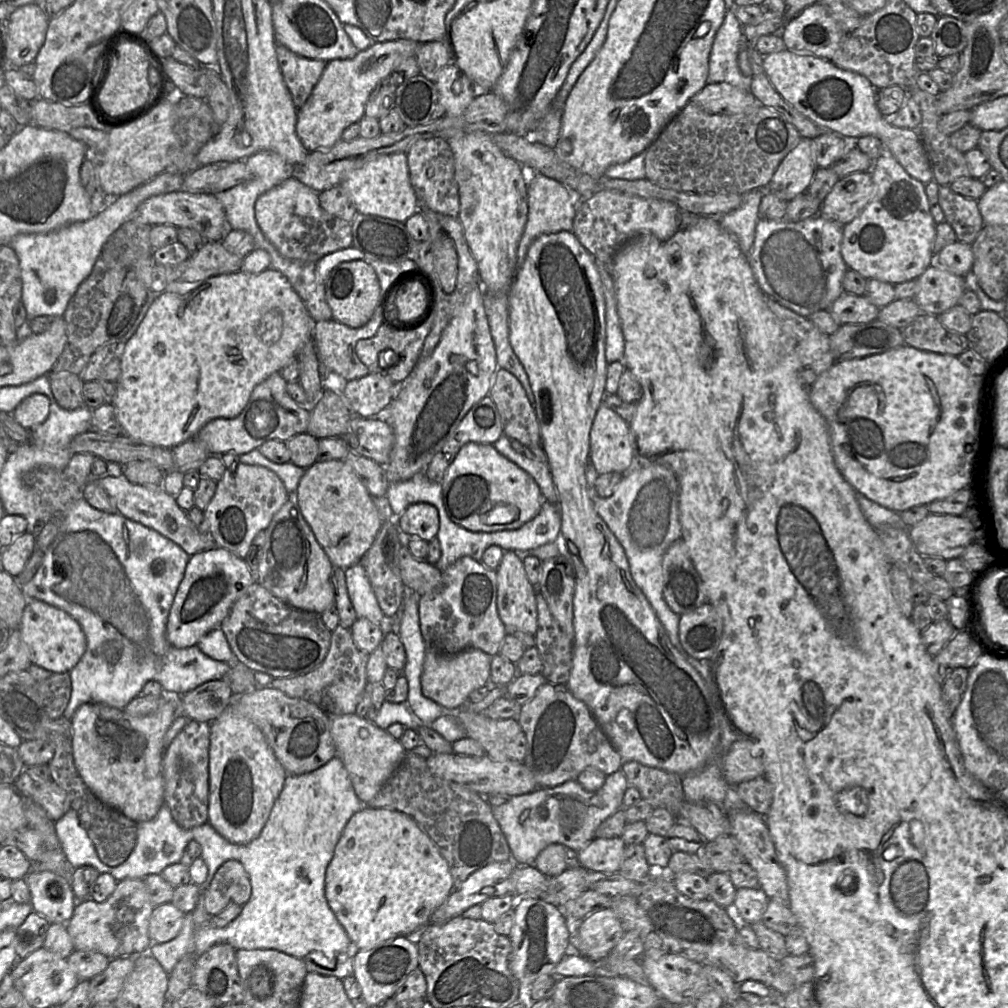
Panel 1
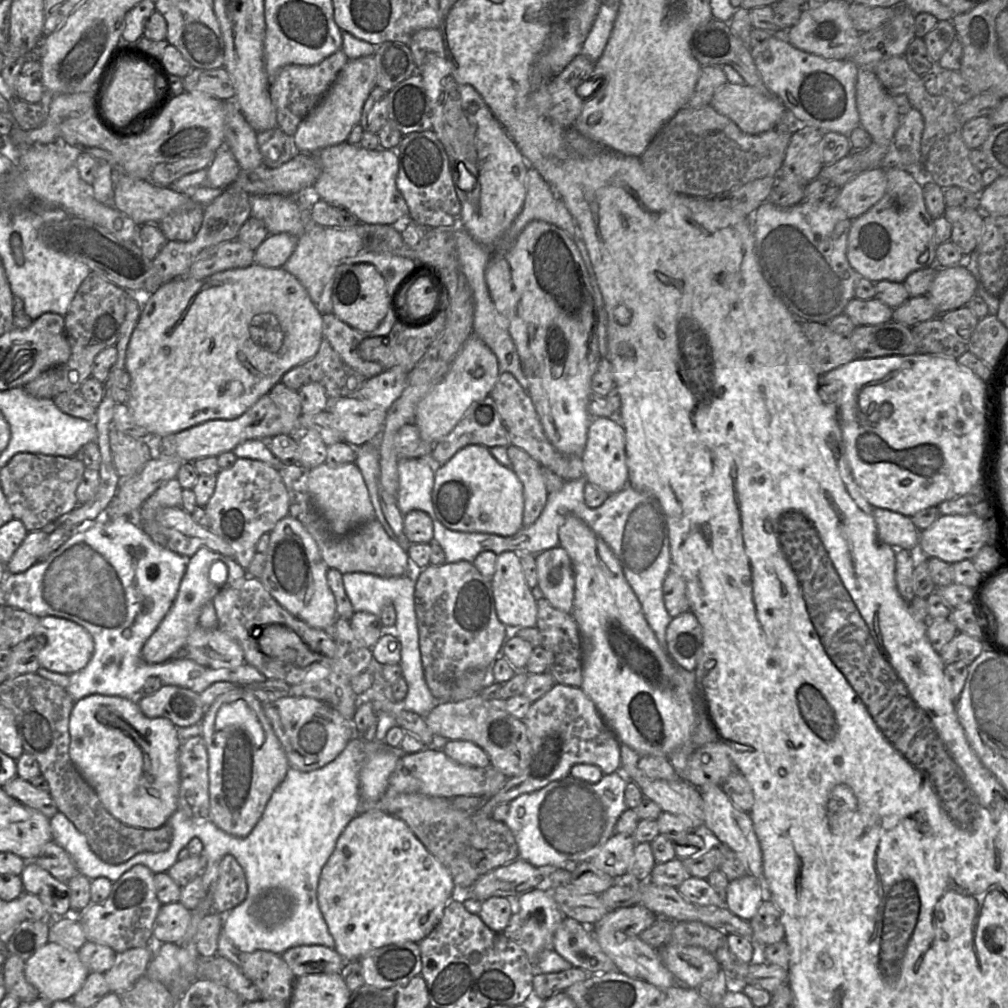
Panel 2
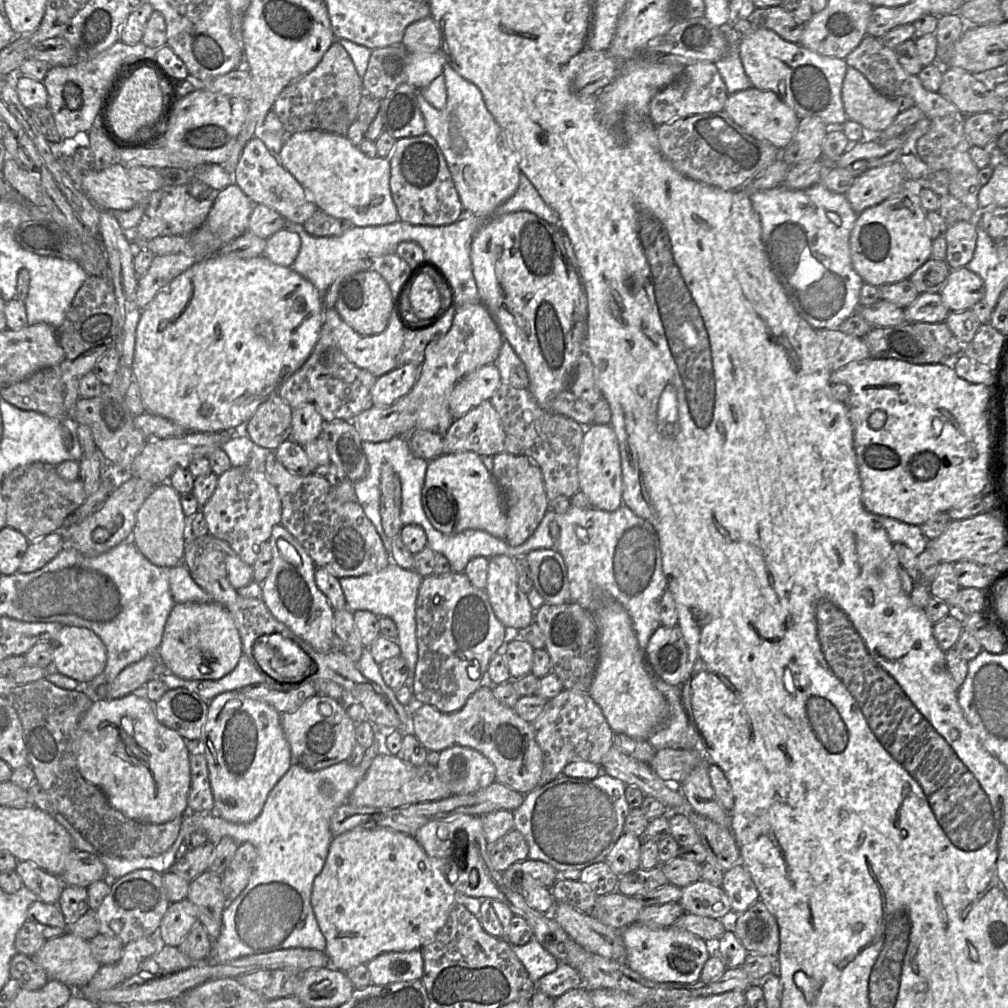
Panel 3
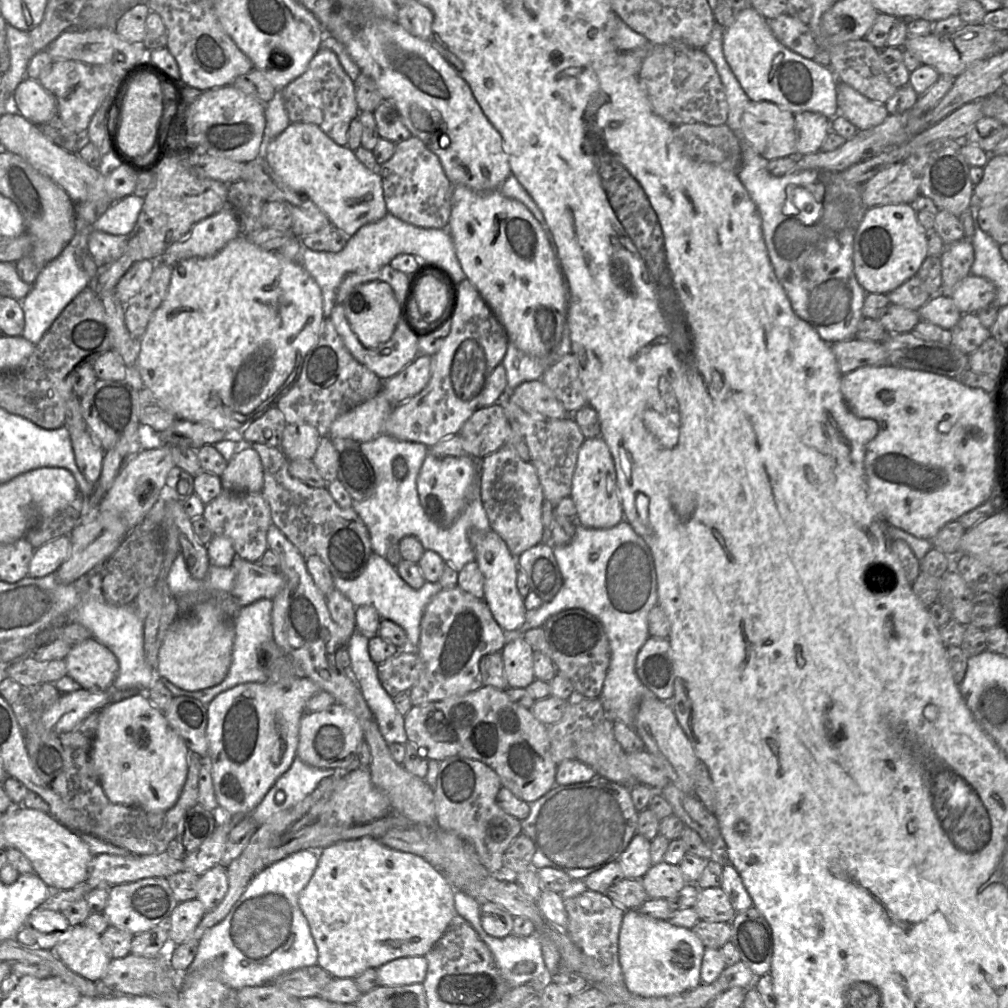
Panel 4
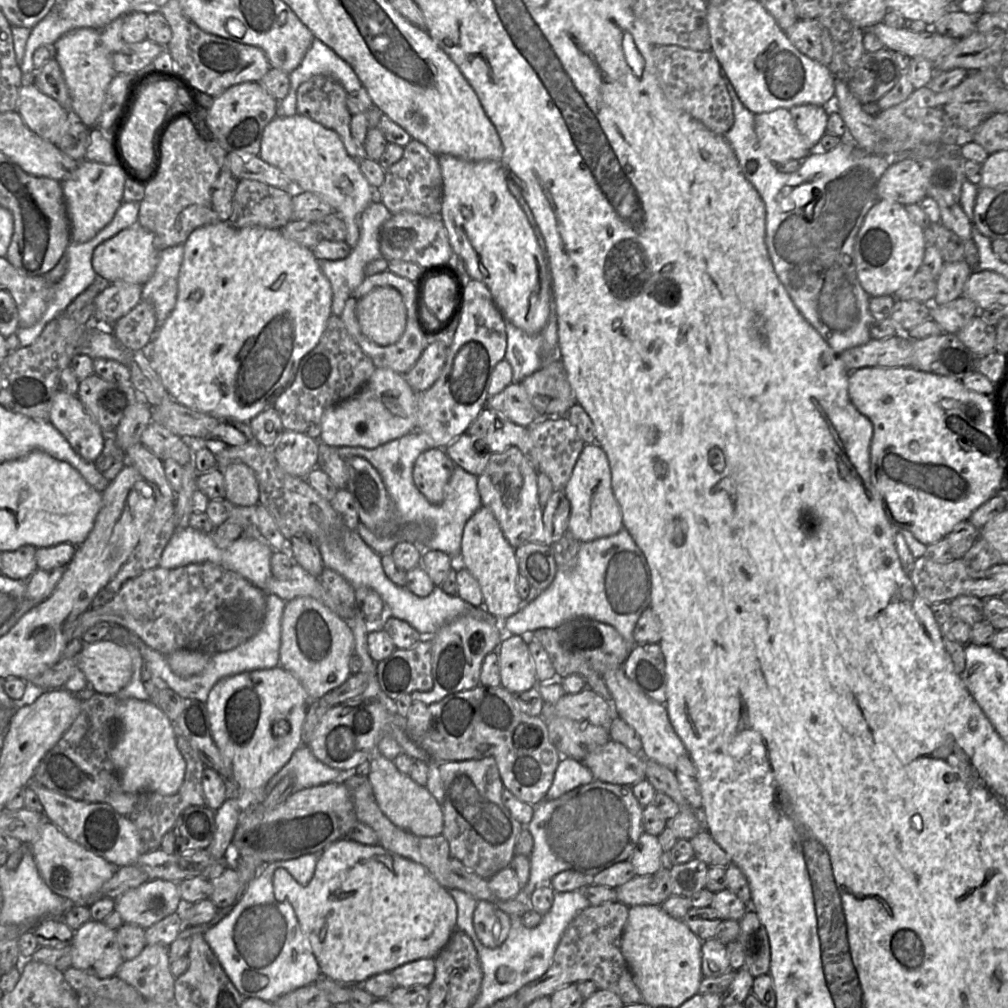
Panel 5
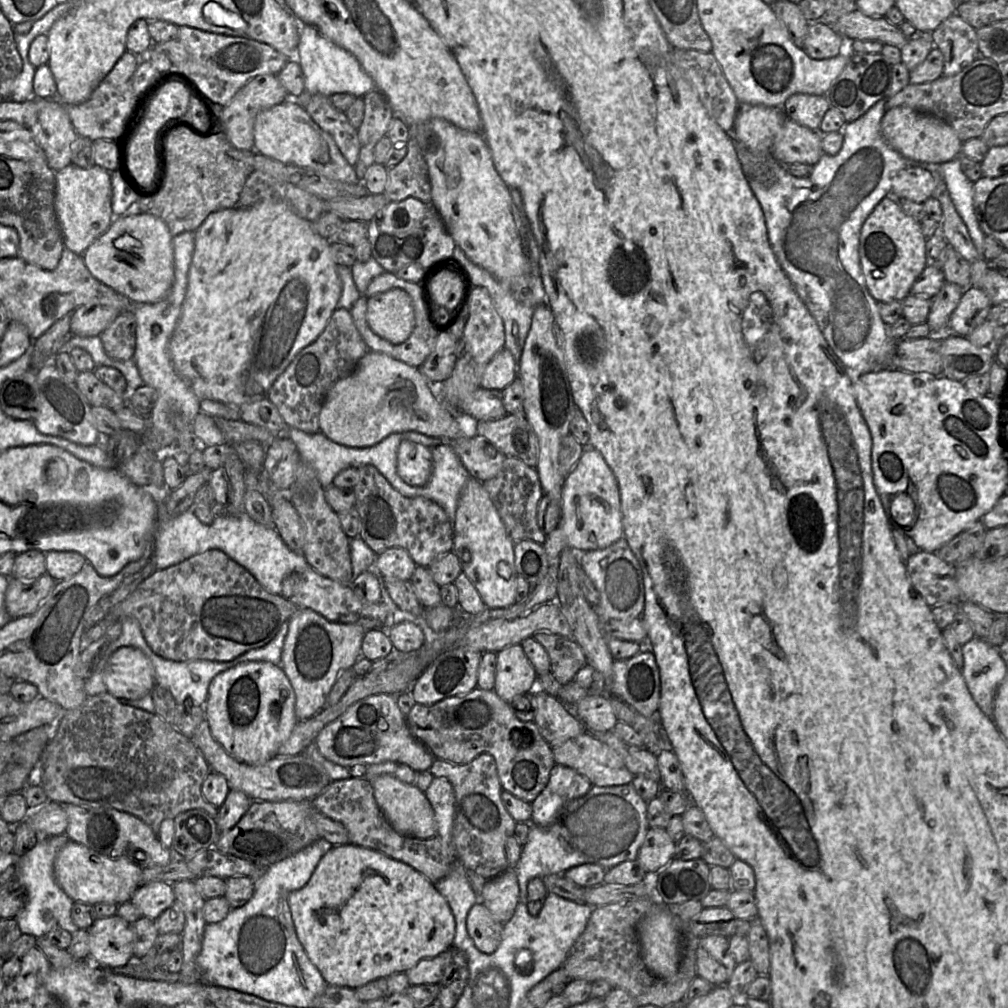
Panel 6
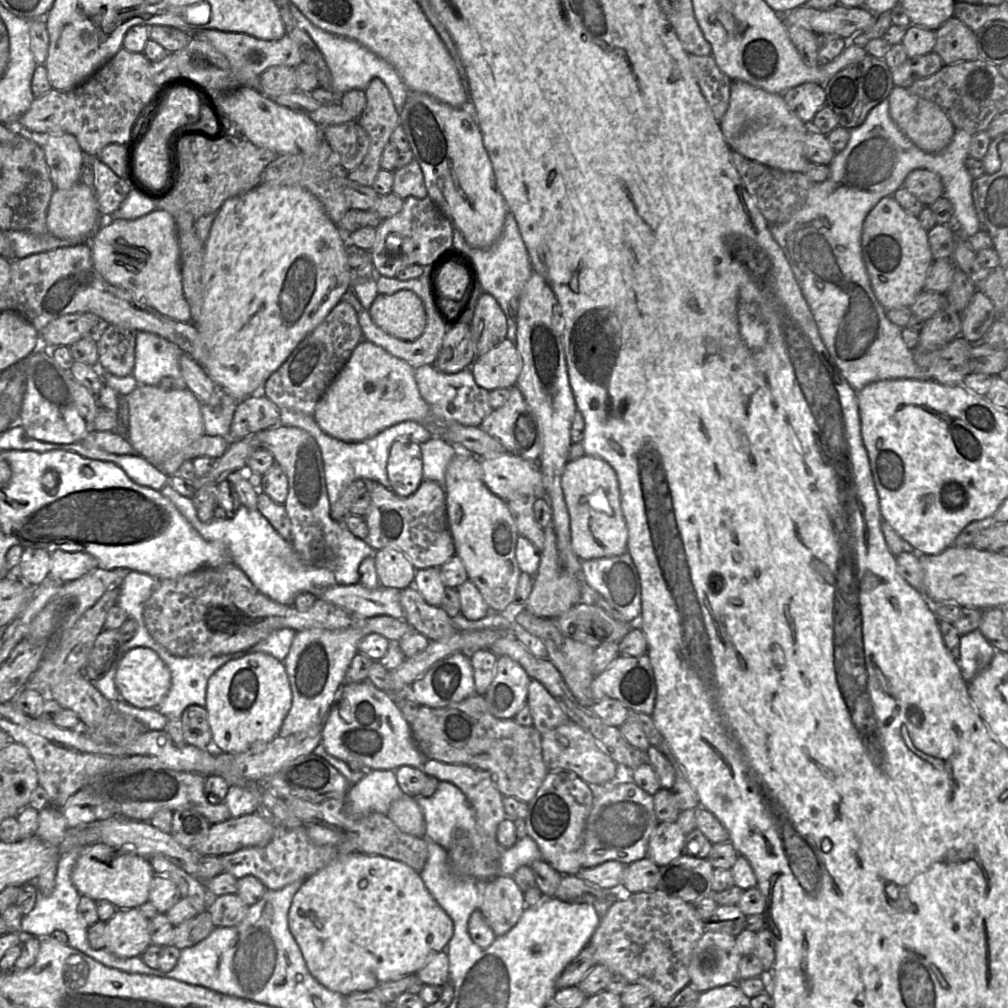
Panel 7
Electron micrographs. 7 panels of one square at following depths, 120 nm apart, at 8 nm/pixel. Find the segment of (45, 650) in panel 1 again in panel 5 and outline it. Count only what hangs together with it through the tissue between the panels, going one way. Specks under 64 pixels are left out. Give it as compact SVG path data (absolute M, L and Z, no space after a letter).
M110 640L85 644L76 664L96 693L116 696L128 685L133 664L128 650Z

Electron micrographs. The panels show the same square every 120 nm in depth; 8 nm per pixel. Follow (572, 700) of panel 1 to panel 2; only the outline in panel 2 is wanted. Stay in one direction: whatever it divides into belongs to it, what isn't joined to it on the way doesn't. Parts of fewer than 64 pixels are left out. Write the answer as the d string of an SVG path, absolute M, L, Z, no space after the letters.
M556 683L549 692L531 704L522 721L531 743L530 763L522 774L509 778L496 795L486 799L475 811L476 815L492 817L497 805L510 803L522 794L535 792L567 777L575 764L595 765L604 775L620 770L621 743L581 688Z

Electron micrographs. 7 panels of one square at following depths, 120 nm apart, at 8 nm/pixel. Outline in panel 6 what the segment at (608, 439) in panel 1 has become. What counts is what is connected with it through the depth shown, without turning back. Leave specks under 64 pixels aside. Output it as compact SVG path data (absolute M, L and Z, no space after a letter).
M585 447L580 459L564 479L559 525L546 535L543 544L549 563L559 559L565 548L576 550L577 553L599 550L612 545L622 537L623 523L617 479L602 454L592 447Z

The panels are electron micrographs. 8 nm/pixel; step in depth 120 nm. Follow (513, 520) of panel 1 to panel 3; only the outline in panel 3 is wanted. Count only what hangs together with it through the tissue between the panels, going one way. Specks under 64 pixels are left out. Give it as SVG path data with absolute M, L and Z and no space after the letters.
M474 452L442 454L429 462L422 489L422 505L431 524L444 534L478 529L505 539L507 515L502 491L481 457Z

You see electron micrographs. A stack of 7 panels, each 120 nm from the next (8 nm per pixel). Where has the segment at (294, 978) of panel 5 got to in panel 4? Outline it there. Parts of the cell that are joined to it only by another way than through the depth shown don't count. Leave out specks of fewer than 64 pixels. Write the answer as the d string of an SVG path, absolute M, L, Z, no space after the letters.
M298 851L258 873L250 881L228 915L207 930L199 940L197 955L188 971L190 978L206 966L214 964L218 966L218 978L237 991L247 986L263 986L286 972L316 965L317 947L308 921L299 907L298 897L317 868L319 852Z

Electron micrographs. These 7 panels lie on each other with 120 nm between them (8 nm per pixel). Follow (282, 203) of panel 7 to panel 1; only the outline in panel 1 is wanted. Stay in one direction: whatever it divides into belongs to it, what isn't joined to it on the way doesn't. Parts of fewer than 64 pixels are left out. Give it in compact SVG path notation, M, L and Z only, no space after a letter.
M268 268L259 273L243 270L212 276L200 281L200 285L184 294L163 292L152 302L144 320L136 333L120 351L121 376L116 393L108 399L114 406L118 422L131 440L150 446L174 448L192 438L200 429L216 418L235 418L246 407L254 388L274 373L281 372L291 361L297 358L306 343L313 340L315 322L310 316L305 302L294 290L289 280L281 272Z

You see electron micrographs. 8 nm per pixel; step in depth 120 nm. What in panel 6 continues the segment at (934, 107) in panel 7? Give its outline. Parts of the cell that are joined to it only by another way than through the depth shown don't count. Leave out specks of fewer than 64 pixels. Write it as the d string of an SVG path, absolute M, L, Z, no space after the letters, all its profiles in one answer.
M906 106L894 107L885 112L881 120L881 132L892 148L918 163L944 163L962 155L964 142L949 124L933 115L917 112Z

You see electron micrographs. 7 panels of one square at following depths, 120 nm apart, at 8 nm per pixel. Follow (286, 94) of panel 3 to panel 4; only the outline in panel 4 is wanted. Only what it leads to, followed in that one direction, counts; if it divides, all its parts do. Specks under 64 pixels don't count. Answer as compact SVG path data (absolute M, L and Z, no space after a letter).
M320 48L307 70L283 89L285 109L291 123L311 123L321 128L335 143L347 146L350 123L358 117L354 82L344 71L337 55Z

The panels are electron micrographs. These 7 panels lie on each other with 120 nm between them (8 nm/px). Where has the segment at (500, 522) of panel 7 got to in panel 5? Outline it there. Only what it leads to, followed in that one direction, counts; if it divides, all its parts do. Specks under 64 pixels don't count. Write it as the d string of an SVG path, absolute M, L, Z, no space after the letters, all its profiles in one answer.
M482 506L466 522L461 540L461 552L457 563L465 567L478 581L483 607L496 620L504 621L521 608L521 599L517 592L519 568L515 549L505 538L493 513Z

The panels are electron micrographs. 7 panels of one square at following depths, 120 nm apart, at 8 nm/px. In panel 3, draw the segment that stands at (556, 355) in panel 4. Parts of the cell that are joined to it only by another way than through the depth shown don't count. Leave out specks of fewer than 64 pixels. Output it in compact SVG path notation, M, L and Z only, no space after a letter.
M507 340L502 343L495 365L502 383L518 389L528 389L529 379L525 365Z

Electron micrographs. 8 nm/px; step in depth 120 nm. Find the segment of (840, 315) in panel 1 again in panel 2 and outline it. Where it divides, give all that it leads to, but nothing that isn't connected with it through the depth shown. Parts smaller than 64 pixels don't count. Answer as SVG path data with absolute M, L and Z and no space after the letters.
M854 297L846 305L846 314L856 325L876 325L893 319L893 308L877 298L861 300Z

